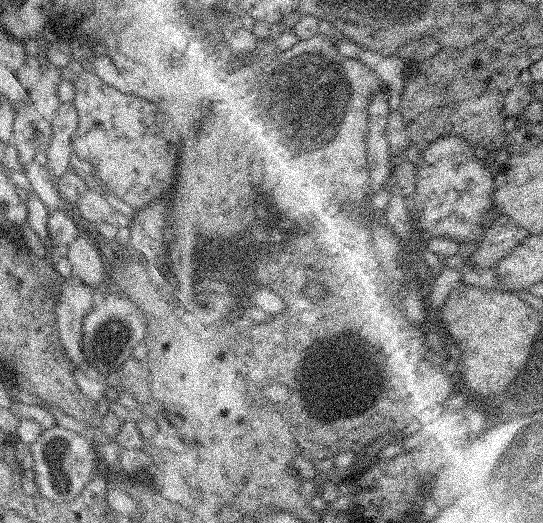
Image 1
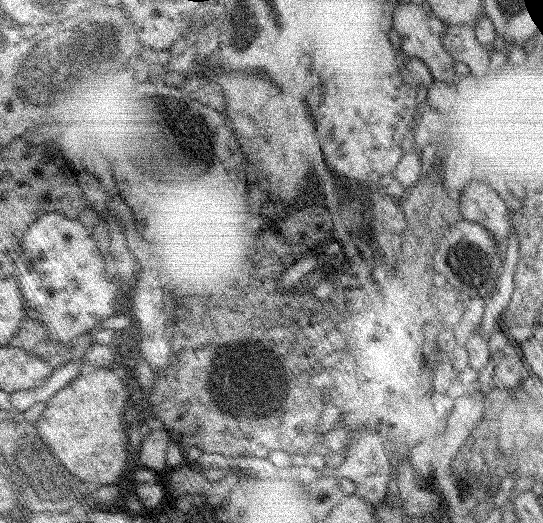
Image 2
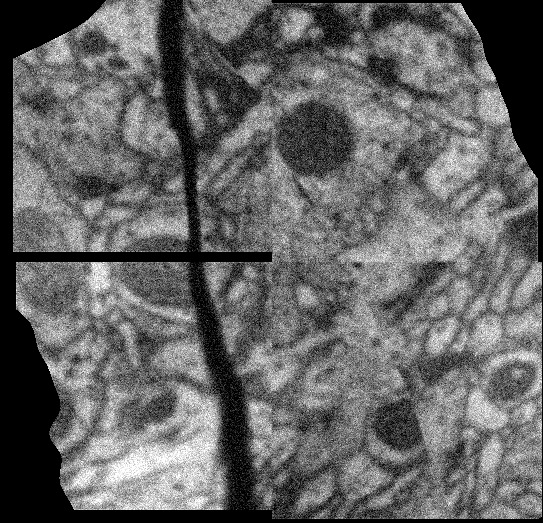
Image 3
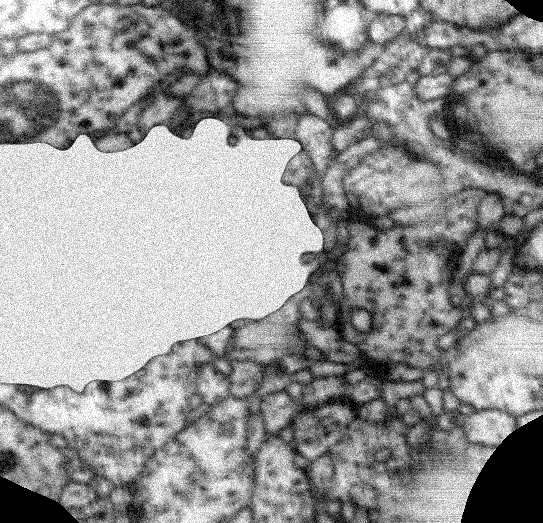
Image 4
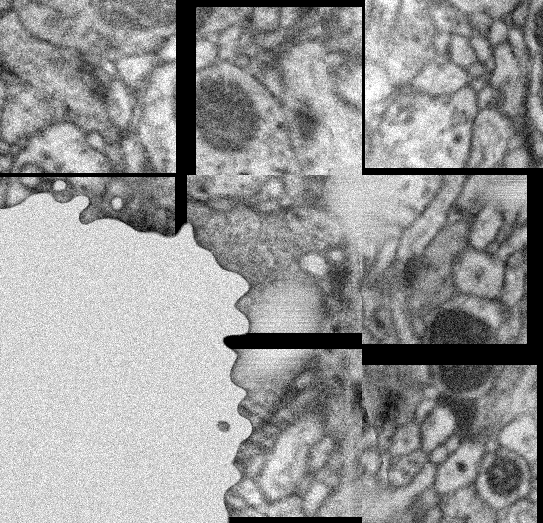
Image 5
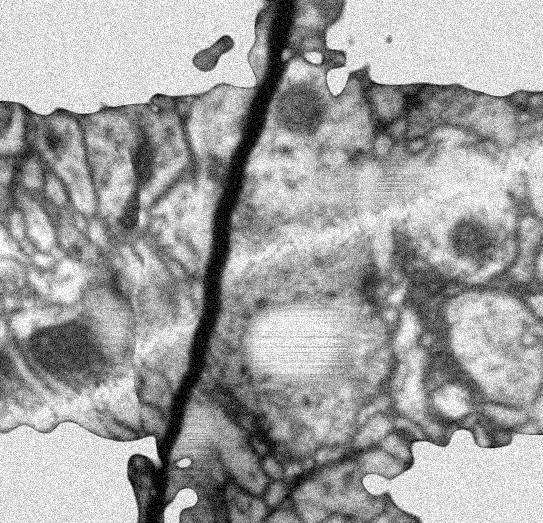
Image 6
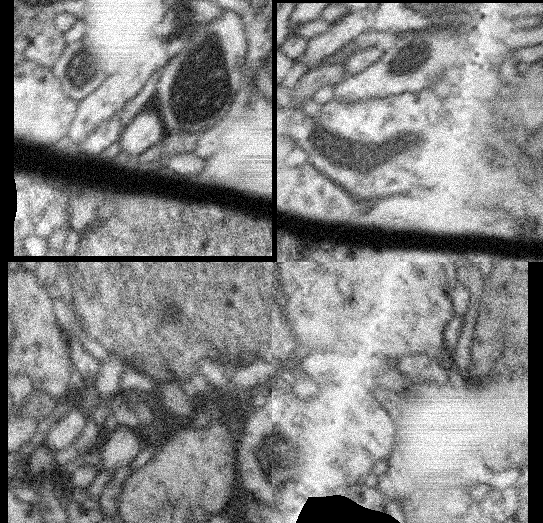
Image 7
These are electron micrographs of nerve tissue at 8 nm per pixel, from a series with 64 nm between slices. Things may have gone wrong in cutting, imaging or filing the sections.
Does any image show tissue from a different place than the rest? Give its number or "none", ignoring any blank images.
4

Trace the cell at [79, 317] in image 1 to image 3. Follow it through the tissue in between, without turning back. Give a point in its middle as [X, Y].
[359, 475]

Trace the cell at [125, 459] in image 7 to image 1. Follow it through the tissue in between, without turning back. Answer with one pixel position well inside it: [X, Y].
[437, 386]

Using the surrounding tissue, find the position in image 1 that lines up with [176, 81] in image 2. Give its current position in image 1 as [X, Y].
[275, 53]

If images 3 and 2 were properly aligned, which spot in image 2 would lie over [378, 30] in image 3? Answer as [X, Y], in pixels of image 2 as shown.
[220, 499]

